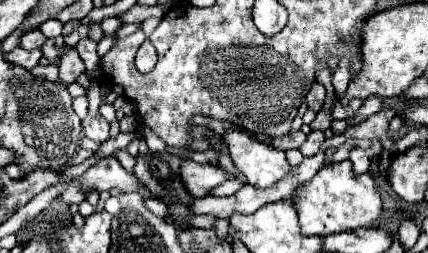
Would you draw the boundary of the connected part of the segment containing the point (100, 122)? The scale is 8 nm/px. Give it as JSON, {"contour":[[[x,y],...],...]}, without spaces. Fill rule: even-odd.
{"contour":[[[96,114],[96,116],[86,116],[82,120],[82,128],[84,128],[84,134],[90,138],[90,140],[96,140],[96,142],[106,142],[108,140],[108,122],[102,114]]]}

